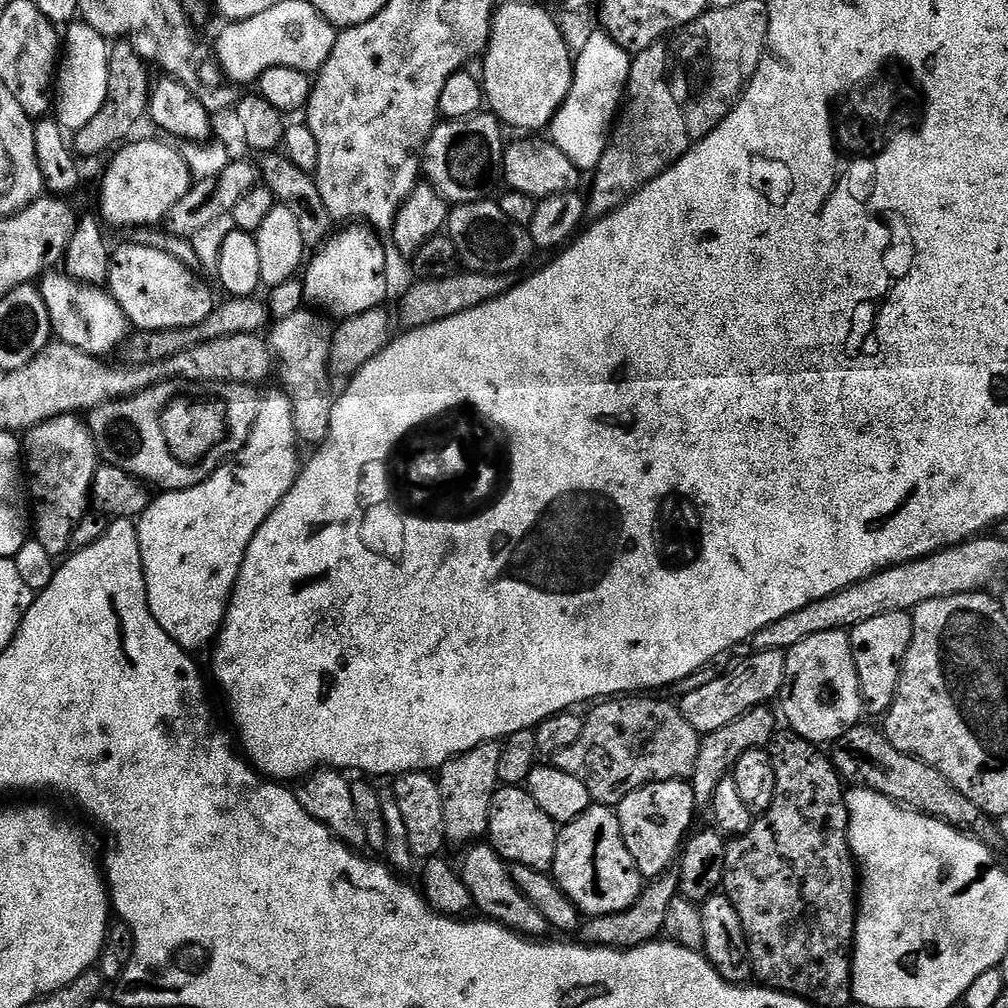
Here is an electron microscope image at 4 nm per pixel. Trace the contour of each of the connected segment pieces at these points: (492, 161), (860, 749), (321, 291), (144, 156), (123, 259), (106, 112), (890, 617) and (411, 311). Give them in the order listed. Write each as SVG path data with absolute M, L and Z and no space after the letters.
M491 114L437 123L422 153L422 172L427 183L452 206L485 199L489 195L488 187L498 180L504 162L503 131L500 121Z
M857 726L851 728L842 738L838 738L830 748L832 765L845 781L851 782L857 776L859 783L865 788L872 788L886 798L903 804L905 808L913 808L936 820L943 820L951 828L957 828L969 836L975 836L985 846L993 850L1005 847L1006 841L1000 836L995 819L985 816L962 790L958 790L941 772L934 770L929 764L923 764L918 758L902 754L884 735L883 731Z
M359 222L349 223L341 228L344 228L341 232L339 229L324 241L319 251L313 255L317 255L313 260L311 257L307 261L302 279L304 299L313 309L329 317L349 320L352 316L366 314L366 310L374 310L385 303L383 300L388 292L389 249L386 244L384 249L384 244L380 241L383 239L373 229Z
M163 139L135 140L125 143L111 157L113 160L100 180L99 215L105 225L131 230L159 225L156 224L159 220L164 222L171 217L176 203L186 198L194 183L192 172L186 162L182 162L178 150L171 148Z
M135 242L124 244L120 249L111 253L108 261L107 291L118 302L118 306L124 312L129 325L141 333L165 332L166 330L178 330L179 328L193 328L210 314L214 307L212 292L196 277L197 273L188 268L182 262L170 258L168 254L157 248L147 248Z
M113 51L108 58L108 89L106 90L106 102L102 106L102 110L98 110L98 114L94 114L94 118L90 118L90 122L86 122L86 126L82 126L82 130L78 130L74 134L75 155L80 158L83 158L83 156L100 156L103 152L109 151L108 153L111 153L117 146L123 145L125 141L133 135L131 132L135 130L136 123L138 123L140 119L142 121L145 119L149 99L150 80L148 84L147 66L132 52Z
M907 612L894 614L878 614L878 618L870 618L856 628L851 629L852 653L854 666L858 670L860 697L864 699L867 711L887 713L894 702L900 671L912 641L912 618Z
M457 270L452 275L437 280L417 279L415 283L405 290L404 297L400 300L400 320L408 330L425 328L434 322L454 318L466 310L474 310L491 300L497 300L514 286L512 276L487 276L467 270Z

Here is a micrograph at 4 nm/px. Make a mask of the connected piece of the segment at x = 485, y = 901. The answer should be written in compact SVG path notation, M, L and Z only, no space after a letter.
M477 842L463 849L464 857L458 860L458 871L462 882L466 882L466 890L470 890L470 898L475 911L481 917L493 920L496 924L508 928L511 932L518 932L529 938L544 938L549 935L550 929L546 918L534 910L530 898L518 890L512 877L511 867L501 860L498 853L487 842Z

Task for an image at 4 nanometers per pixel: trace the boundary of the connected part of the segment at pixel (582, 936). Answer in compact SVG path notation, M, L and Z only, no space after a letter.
M669 870L664 875L655 877L649 884L652 884L649 888L648 885L641 887L640 896L625 912L618 912L615 916L594 916L585 919L578 933L579 943L593 948L625 950L653 943L666 926L666 910L680 891L680 878L675 871Z

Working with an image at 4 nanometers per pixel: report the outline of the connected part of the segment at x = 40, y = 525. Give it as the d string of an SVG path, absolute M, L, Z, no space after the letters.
M79 415L47 420L37 428L28 429L23 437L22 468L30 497L30 532L42 550L53 558L63 557L72 548L74 526L89 515L97 467L98 453L92 431Z

